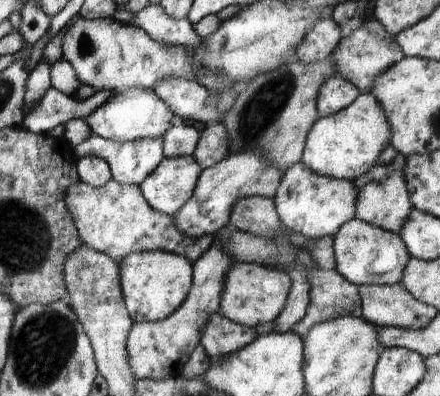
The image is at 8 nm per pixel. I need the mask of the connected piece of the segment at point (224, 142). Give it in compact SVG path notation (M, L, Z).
M212 122L200 133L200 141L193 156L202 169L207 169L219 164L230 154L229 144L228 127L222 122Z

